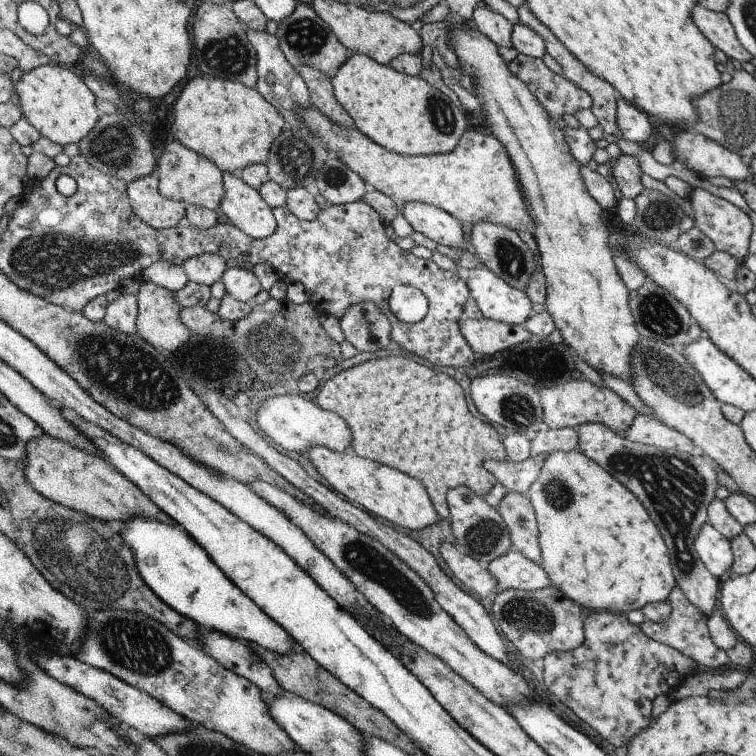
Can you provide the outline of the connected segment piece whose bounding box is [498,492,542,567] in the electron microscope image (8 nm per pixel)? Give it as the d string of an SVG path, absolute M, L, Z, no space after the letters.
M507 492L500 502L498 512L508 528L512 548L542 567L539 531L528 496Z

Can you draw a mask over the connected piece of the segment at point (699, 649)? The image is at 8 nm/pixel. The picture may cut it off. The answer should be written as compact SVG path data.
M675 587L669 594L669 602L672 608L672 614L664 622L645 621L640 628L645 636L649 636L652 640L665 645L671 646L673 649L679 650L691 659L694 659L703 670L710 672L720 672L731 666L727 651L720 649L714 645L708 633L707 620L708 616L702 614L700 610L696 610L694 604L690 604L684 597L682 589Z

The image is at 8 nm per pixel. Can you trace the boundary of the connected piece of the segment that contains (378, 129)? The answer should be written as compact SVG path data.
M363 53L349 54L346 62L331 75L331 84L338 104L352 118L355 128L390 152L409 156L452 152L458 146L464 132L471 126L471 115L460 106L454 96L446 96L419 76L397 72L389 65L382 66Z

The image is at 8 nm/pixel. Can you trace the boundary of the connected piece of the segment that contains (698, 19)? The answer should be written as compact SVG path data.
M696 4L692 10L692 20L701 34L704 34L704 37L726 57L738 60L740 63L752 60L753 57L748 50L744 50L744 46L741 46L736 38L734 28L725 12L712 12Z

